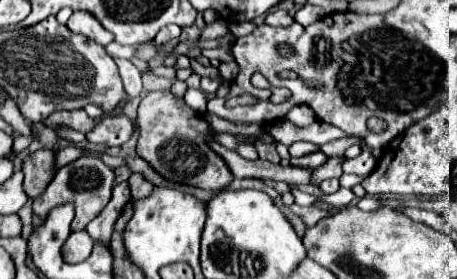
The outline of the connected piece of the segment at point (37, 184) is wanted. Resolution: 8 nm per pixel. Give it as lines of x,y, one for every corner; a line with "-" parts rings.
40,149
30,153
24,159
22,173
24,173
24,191
30,199
34,199
36,195
40,195
40,191
44,191
46,183
50,183
54,175
54,151

